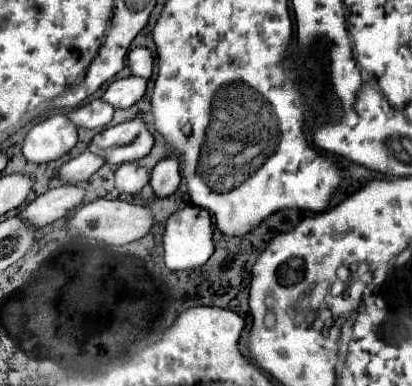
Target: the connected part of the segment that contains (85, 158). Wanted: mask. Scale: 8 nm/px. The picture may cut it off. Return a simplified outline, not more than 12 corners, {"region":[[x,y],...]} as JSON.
{"region":[[91,151],[67,161],[59,177],[67,183],[87,181],[105,165]]}

